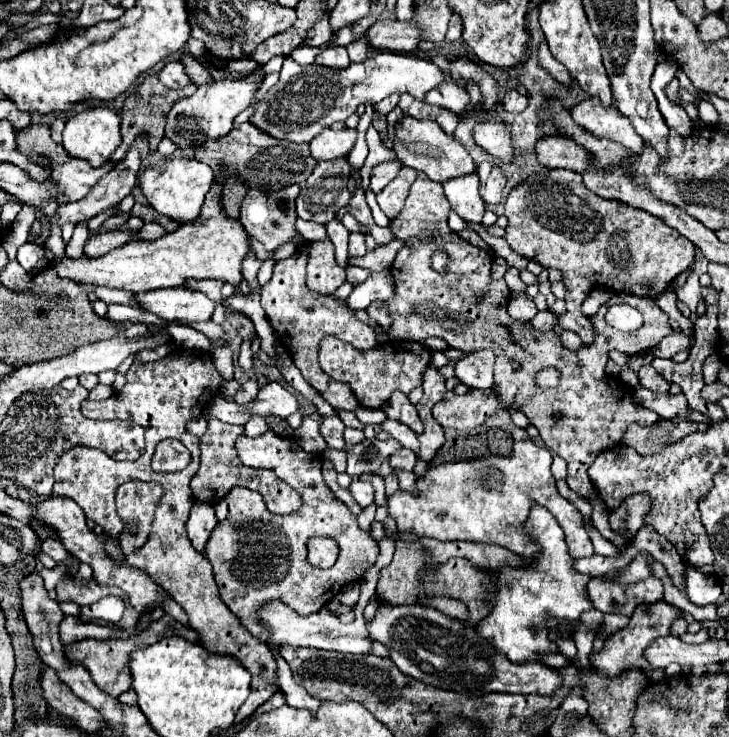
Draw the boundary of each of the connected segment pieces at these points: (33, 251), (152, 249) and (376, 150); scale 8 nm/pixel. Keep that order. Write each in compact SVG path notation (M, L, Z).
M24 243L18 253L16 253L16 261L26 269L32 271L36 267L36 263L40 261L40 257L44 257L44 247L38 247L34 243Z
M216 177L202 205L202 213L194 221L180 225L176 231L166 233L156 241L130 241L94 259L86 255L82 255L80 259L54 257L52 265L56 269L56 275L84 285L104 285L130 293L180 287L188 279L220 279L238 287L242 281L240 263L246 257L250 243L246 231L242 231L242 223L226 219L224 211L220 209L222 187L222 179Z
M370 125L368 131L366 131L366 141L368 141L368 157L366 157L364 166L360 169L361 184L364 191L366 191L370 180L370 169L378 163L384 163L384 161L392 161L394 159L394 153L392 149L386 149L380 141L378 141L378 133L376 129Z

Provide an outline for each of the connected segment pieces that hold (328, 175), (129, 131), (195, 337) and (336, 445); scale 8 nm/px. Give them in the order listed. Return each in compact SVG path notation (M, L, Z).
M344 157L320 161L296 197L296 215L304 221L326 225L340 207L346 207L350 193L346 189L350 163Z
M146 77L136 87L136 91L128 95L128 99L124 103L124 109L122 109L122 115L120 115L120 119L122 119L122 125L120 125L122 127L122 145L114 153L114 161L120 161L126 155L126 151L130 149L130 145L134 143L136 135L142 135L142 133L148 135L148 139L150 139L150 151L156 153L156 147L158 147L160 139L164 137L164 127L166 127L166 115L168 115L168 111L172 109L172 105L176 101L180 101L184 97L190 97L194 91L196 91L196 85L188 85L184 89L166 89L156 77Z
M170 323L166 330L175 343L182 347L204 349L205 351L210 351L210 345L212 347L212 343L204 334L191 327Z
M330 415L330 417L322 417L320 421L320 433L324 437L324 441L328 443L328 447L332 449L344 449L344 423L340 421L338 415Z

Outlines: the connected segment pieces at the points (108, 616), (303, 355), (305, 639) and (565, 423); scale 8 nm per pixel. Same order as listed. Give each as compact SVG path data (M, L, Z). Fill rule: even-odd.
M106 597L90 607L80 607L78 619L80 623L90 623L93 619L101 619L106 622L118 623L124 613L124 603L118 597Z
M306 243L304 247L298 247L298 251L296 251L292 257L288 257L286 261L280 261L280 263L274 265L274 275L272 275L272 279L262 287L262 301L260 301L260 303L262 303L264 311L266 311L266 319L270 321L270 325L272 325L272 329L274 329L276 337L278 337L278 339L282 341L282 345L288 349L288 353L290 353L294 365L300 369L302 377L332 405L332 409L334 409L336 413L338 413L338 411L354 411L354 409L358 407L358 401L356 401L356 397L354 397L354 393L352 393L352 389L350 389L349 385L332 379L320 368L318 359L320 341L322 341L324 337L332 335L332 337L336 337L336 339L340 339L340 341L344 341L344 343L350 343L350 345L356 347L356 349L372 349L372 347L376 345L376 335L374 335L374 329L372 329L372 327L368 327L366 323L362 323L362 321L358 321L358 319L354 317L354 311L348 309L348 307L344 305L344 301L336 301L334 297L314 293L314 291L310 291L310 289L306 287L306 283L304 283L304 279L306 279L306 249L308 249L308 243Z
M382 539L379 542L380 552L375 565L362 578L360 583L360 597L355 606L355 619L352 623L342 623L340 619L334 619L334 615L322 607L320 611L308 615L308 617L300 617L294 611L290 611L290 607L286 607L284 603L272 601L268 603L258 615L260 619L270 627L270 645L294 645L294 647L316 647L316 649L324 649L324 651L338 651L338 653L352 653L352 655L368 655L372 651L372 639L366 631L366 623L364 623L364 609L369 600L374 597L379 577L379 571L388 566L394 554L394 540Z
M418 173L406 197L404 209L390 223L396 239L406 241L406 245L398 251L394 267L390 267L396 291L394 297L386 301L392 317L392 325L386 329L386 335L388 339L406 341L440 337L450 347L464 351L492 347L496 351L496 385L500 387L500 397L494 395L494 389L472 389L466 395L456 395L450 401L444 399L436 403L434 419L442 427L470 431L482 425L498 407L522 411L540 431L546 447L566 459L568 487L578 497L590 499L596 491L588 475L588 467L594 459L602 451L618 445L622 431L626 431L630 423L648 427L660 417L638 405L632 395L614 395L612 387L596 387L596 383L602 385L606 381L604 367L608 361L608 349L604 343L594 341L592 347L582 345L578 351L570 351L562 347L554 331L536 335L532 327L510 319L506 311L510 291L502 279L494 281L490 277L492 255L460 239L456 233L450 233L446 223L448 211L450 203L446 203L446 197L442 195L442 185ZM434 251L444 251L448 255L444 275L432 273L430 255ZM512 357L520 363L520 371L512 369ZM546 367L560 371L560 383L554 389L542 389L536 385L536 373ZM556 411L562 411L562 419L554 419Z

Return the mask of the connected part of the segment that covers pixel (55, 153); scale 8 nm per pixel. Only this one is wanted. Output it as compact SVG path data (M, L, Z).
M48 125L26 127L16 135L16 143L18 143L18 151L24 153L28 159L34 159L34 155L42 155L50 159L50 163L70 161L70 155L64 153L64 147L52 141Z

